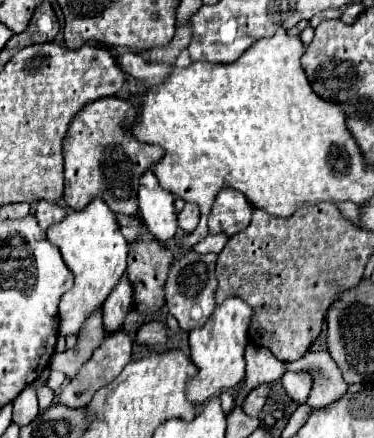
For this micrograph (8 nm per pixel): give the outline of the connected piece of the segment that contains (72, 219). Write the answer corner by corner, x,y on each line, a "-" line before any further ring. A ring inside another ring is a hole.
93,200
85,210
71,210
63,222
53,224
47,230
47,240
59,248
65,264
75,276
75,286
59,302
61,336
79,336
85,320
101,308
105,298
117,286
127,266
129,242
123,238
115,214
103,200

